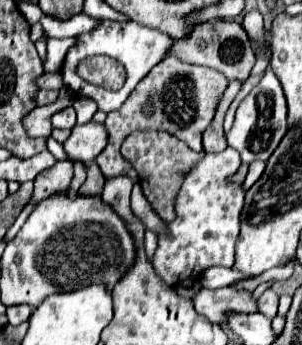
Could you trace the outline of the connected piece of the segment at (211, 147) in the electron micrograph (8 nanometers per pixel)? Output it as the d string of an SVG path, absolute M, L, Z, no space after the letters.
M219 102L213 122L203 132L203 150L205 152L219 152L227 146L227 138L225 138L225 132L223 132L223 116L225 116L227 108L229 108L227 102Z

